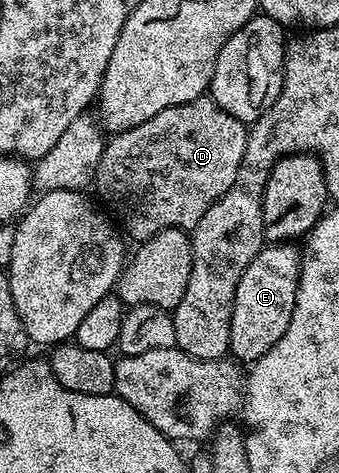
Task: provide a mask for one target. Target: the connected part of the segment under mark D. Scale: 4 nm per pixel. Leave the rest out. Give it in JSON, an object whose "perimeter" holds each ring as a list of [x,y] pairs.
{"perimeter":[[[200,96],[191,102],[159,110],[155,118],[139,122],[139,126],[131,130],[110,135],[105,141],[103,158],[99,158],[95,189],[109,203],[108,211],[119,221],[124,235],[133,242],[146,240],[168,228],[192,230],[214,202],[231,190],[231,182],[235,182],[235,174],[239,174],[239,162],[243,162],[243,150],[247,150],[248,137],[245,123],[231,118],[212,96]]]}

